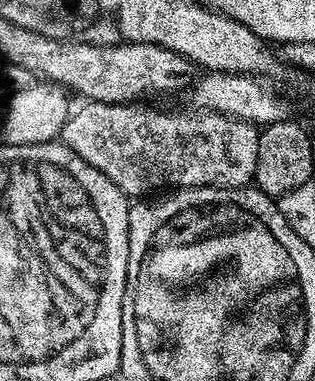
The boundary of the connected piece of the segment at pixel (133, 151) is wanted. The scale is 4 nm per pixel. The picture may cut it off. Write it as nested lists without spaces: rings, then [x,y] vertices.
[[[133,102],[82,105],[70,115],[60,143],[107,174],[130,198],[148,197],[156,193],[156,188],[244,188],[254,183],[261,137],[256,124],[204,110],[160,112],[157,108],[137,108],[141,106]]]

